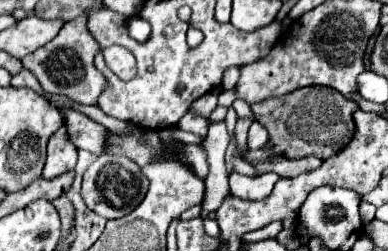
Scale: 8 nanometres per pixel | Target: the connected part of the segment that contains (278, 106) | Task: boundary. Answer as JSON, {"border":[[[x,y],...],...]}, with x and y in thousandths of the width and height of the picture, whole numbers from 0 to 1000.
{"border":[[[794,343],[737,382],[675,398],[649,414],[649,446],[675,486],[706,574],[701,606],[737,629],[814,622],[825,637],[856,629],[912,542],[912,438],[923,422],[892,398],[871,359],[845,343]]]}

